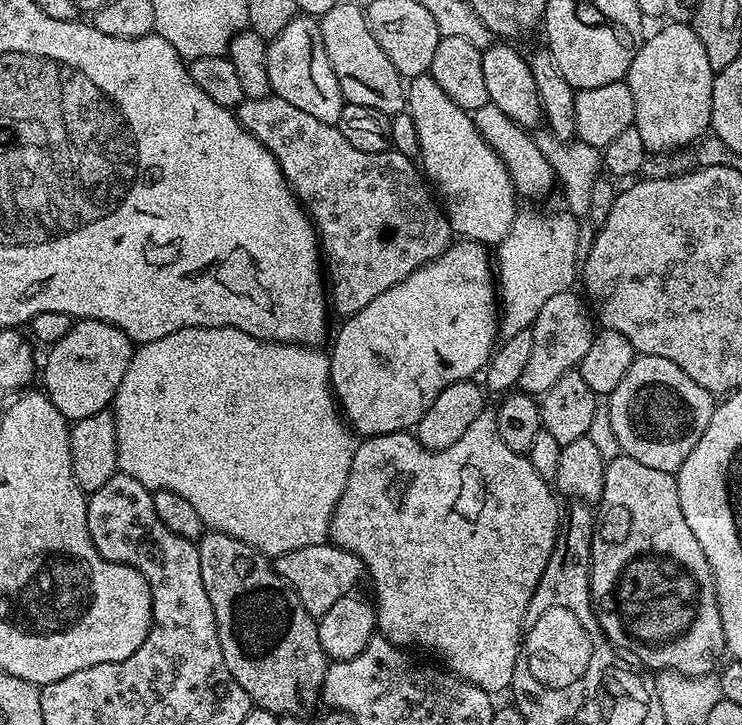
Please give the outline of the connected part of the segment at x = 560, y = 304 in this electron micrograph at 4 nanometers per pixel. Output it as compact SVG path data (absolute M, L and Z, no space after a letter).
M568 289L559 294L554 294L538 310L538 317L532 323L530 329L533 349L530 350L529 361L526 362L525 369L519 375L517 384L519 391L524 391L528 395L544 395L547 391L548 380L556 380L564 376L565 373L573 371L580 364L582 358L586 356L587 351L590 350L590 343L592 343L596 333L596 324L585 299L578 292L577 294L575 292L577 291Z

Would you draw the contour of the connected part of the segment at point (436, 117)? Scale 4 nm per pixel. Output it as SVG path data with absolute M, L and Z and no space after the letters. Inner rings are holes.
M429 73L413 77L406 86L406 108L418 127L420 166L442 205L453 233L485 246L499 246L518 211L518 195L500 155L482 137L473 117L457 106Z

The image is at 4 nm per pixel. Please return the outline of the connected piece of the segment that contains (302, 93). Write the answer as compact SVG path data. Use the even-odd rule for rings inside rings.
M297 14L277 36L273 36L267 41L267 45L266 74L270 74L270 86L273 93L286 98L286 102L290 102L290 106L298 106L298 110L310 114L313 118L318 118L318 122L336 125L346 101L342 90L338 86L338 78L334 78L330 58L326 58L319 23L307 14Z

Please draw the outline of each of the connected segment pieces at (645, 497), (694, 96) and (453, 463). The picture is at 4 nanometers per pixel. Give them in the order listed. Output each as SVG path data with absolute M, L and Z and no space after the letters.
M623 454L605 463L604 489L592 533L590 563L596 617L613 648L637 656L645 669L669 668L687 676L707 676L721 663L720 652L722 656L725 647L716 583L710 562L706 562L706 554L702 554L702 546L698 546L698 538L694 538L694 530L690 530L682 515L673 473L653 470Z
M691 23L668 24L641 44L626 83L634 94L635 128L649 153L672 152L692 144L712 127L712 67Z
M485 410L478 414L478 418L474 418L474 422L470 422L470 430L466 430L466 434L462 434L462 438L454 442L454 446L446 446L446 450L441 452L423 448L411 431L391 432L361 439L352 459L350 478L346 478L346 490L342 490L342 498L338 498L338 506L332 515L328 534L331 543L337 548L350 550L364 563L367 579L369 576L376 587L374 607L379 635L387 638L391 644L417 644L420 648L429 648L444 659L443 667L453 676L459 676L461 680L490 694L497 694L503 688L505 691L512 687L516 660L520 657L522 633L529 615L530 598L534 598L534 590L542 578L542 570L546 570L546 562L550 562L550 554L560 533L562 508L556 505L556 500L558 501L557 493L550 487L549 481L543 480L538 470L534 470L527 455L510 450L510 446L502 442L498 434L495 411Z

